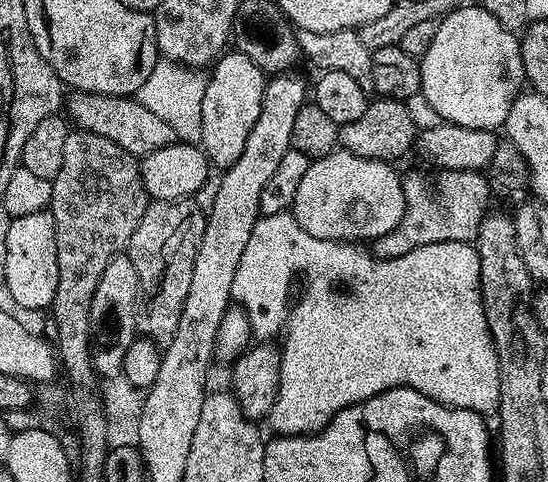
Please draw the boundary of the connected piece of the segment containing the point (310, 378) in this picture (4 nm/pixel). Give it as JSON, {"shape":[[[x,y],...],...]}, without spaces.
{"shape":[[[290,212],[262,215],[253,224],[253,232],[249,232],[249,242],[245,244],[245,250],[241,252],[241,260],[233,276],[231,296],[237,303],[238,309],[247,313],[251,333],[256,339],[274,339],[271,337],[275,334],[275,326],[281,325],[283,317],[287,314],[287,285],[290,284],[294,274],[303,274],[304,278],[303,299],[292,308],[291,315],[287,318],[287,335],[284,336],[283,342],[281,341],[279,391],[269,415],[269,423],[271,422],[272,428],[275,429],[274,433],[282,436],[284,434],[313,434],[324,430],[337,412],[356,406],[358,402],[364,402],[398,386],[407,386],[410,390],[421,392],[427,398],[432,398],[434,402],[440,402],[443,406],[455,406],[458,410],[472,410],[484,416],[494,415],[499,409],[499,365],[495,345],[487,327],[483,296],[479,291],[481,264],[474,245],[470,242],[425,244],[414,246],[412,250],[396,258],[378,260],[374,253],[367,251],[366,254],[359,246],[362,245],[330,242],[326,236],[305,232],[297,224],[295,215]]]}

